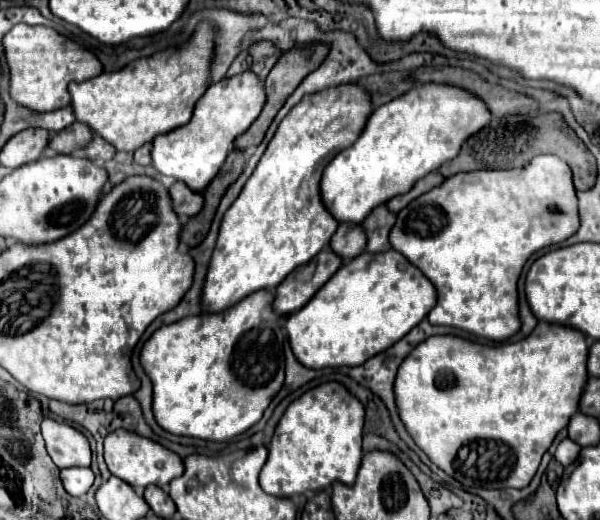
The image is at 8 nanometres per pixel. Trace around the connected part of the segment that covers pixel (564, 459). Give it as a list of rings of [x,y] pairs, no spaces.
[[[565,438],[565,440],[563,440],[559,446],[557,446],[555,460],[557,460],[557,462],[561,462],[563,466],[569,466],[569,464],[571,464],[571,462],[577,458],[579,450],[581,450],[581,446],[579,446],[579,444],[575,444],[573,440]]]

